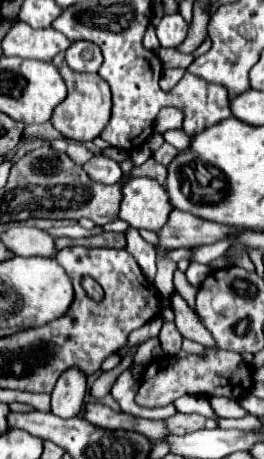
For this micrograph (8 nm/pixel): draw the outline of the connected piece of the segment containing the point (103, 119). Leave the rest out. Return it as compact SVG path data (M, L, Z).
M67 65L61 67L61 75L65 79L69 91L67 91L67 99L63 103L59 103L59 107L55 107L53 117L51 117L51 123L67 139L73 139L73 141L79 141L79 143L93 141L109 125L111 109L113 109L111 89L109 89L107 81L103 81L99 75L75 73Z

